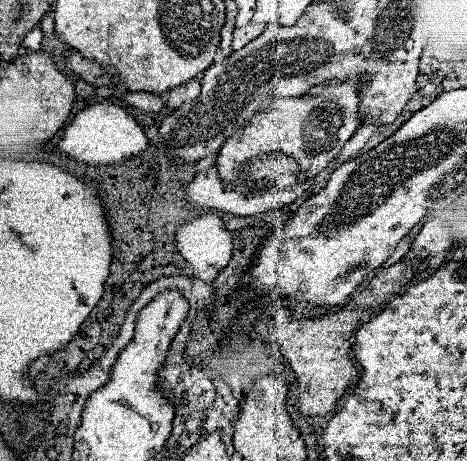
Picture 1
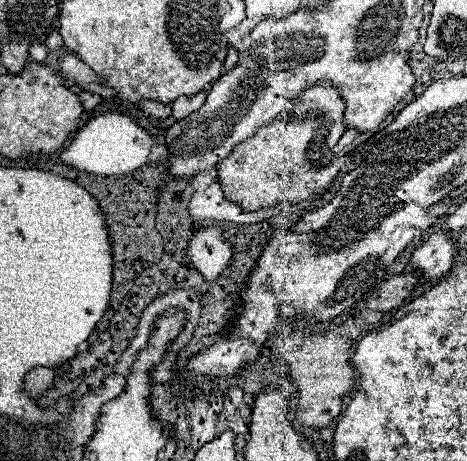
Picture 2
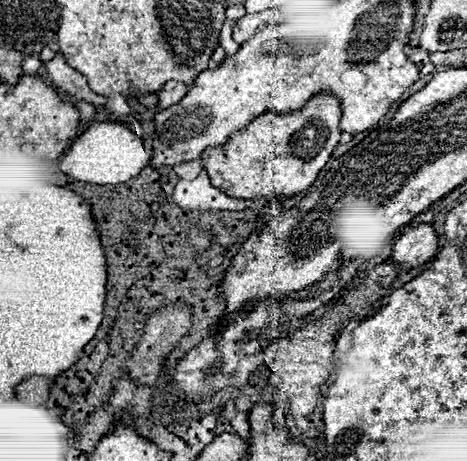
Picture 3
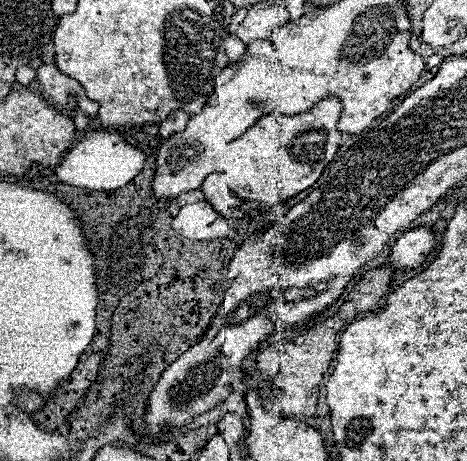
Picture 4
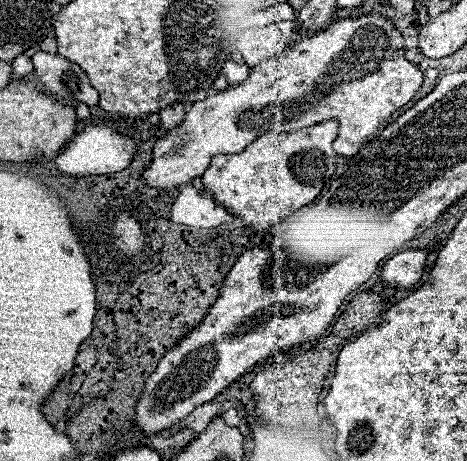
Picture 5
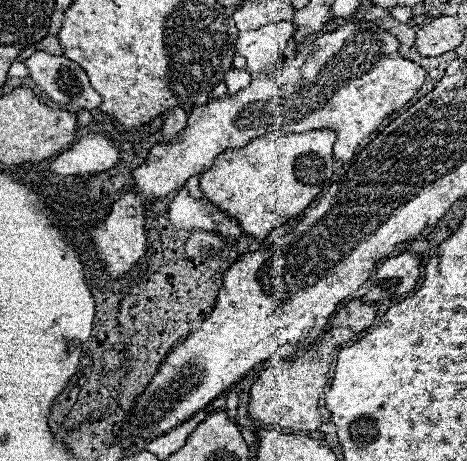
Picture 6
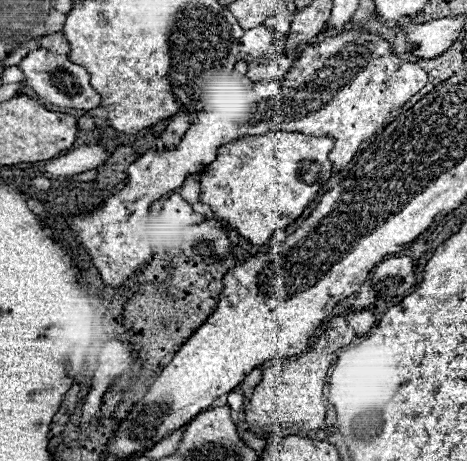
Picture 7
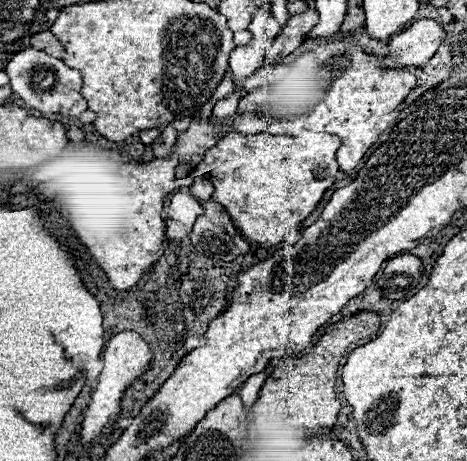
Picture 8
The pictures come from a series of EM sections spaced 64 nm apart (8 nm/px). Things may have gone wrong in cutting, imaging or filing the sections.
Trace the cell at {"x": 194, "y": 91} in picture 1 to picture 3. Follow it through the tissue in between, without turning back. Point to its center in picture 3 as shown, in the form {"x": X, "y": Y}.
{"x": 173, "y": 92}

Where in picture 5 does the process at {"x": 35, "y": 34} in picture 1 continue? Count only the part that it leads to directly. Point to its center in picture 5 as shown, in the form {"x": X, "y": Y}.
{"x": 23, "y": 65}

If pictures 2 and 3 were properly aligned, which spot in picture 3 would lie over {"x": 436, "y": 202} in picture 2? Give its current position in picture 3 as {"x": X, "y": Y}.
{"x": 438, "y": 198}

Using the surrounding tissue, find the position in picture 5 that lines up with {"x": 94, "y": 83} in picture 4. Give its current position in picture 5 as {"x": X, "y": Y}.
{"x": 94, "y": 68}

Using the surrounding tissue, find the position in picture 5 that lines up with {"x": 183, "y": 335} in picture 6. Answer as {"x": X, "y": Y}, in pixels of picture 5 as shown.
{"x": 183, "y": 335}

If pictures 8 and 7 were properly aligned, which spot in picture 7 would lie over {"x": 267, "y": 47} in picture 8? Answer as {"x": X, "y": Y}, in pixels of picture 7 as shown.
{"x": 278, "y": 43}

